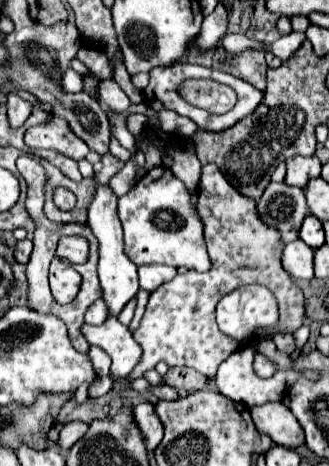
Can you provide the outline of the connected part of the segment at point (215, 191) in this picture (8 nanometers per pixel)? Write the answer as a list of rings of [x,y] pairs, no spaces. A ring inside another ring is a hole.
[[[215,164],[203,166],[197,196],[197,212],[205,226],[205,242],[211,268],[207,272],[187,270],[185,274],[177,274],[173,280],[151,292],[139,328],[133,332],[135,342],[143,348],[141,360],[123,382],[113,382],[115,392],[131,390],[133,380],[145,376],[145,372],[155,368],[155,364],[161,360],[169,366],[195,368],[207,378],[213,378],[219,364],[239,348],[235,340],[229,340],[225,334],[219,332],[215,324],[215,304],[223,294],[231,292],[241,284],[261,284],[275,294],[281,316],[277,328],[279,332],[291,334],[303,324],[303,294],[289,278],[289,274],[281,268],[281,234],[259,220],[255,200],[241,196],[225,180]]]

